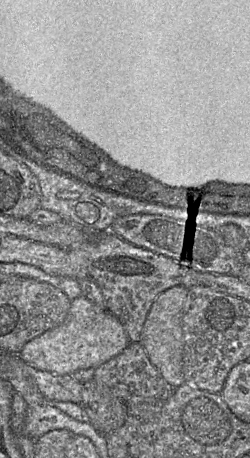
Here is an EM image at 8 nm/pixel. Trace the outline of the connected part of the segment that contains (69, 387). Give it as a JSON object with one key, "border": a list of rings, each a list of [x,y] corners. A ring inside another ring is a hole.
{"border":[[[25,363],[22,371],[33,378],[47,401],[82,404],[83,385],[78,383],[71,375],[55,375],[37,370],[27,363]]]}

